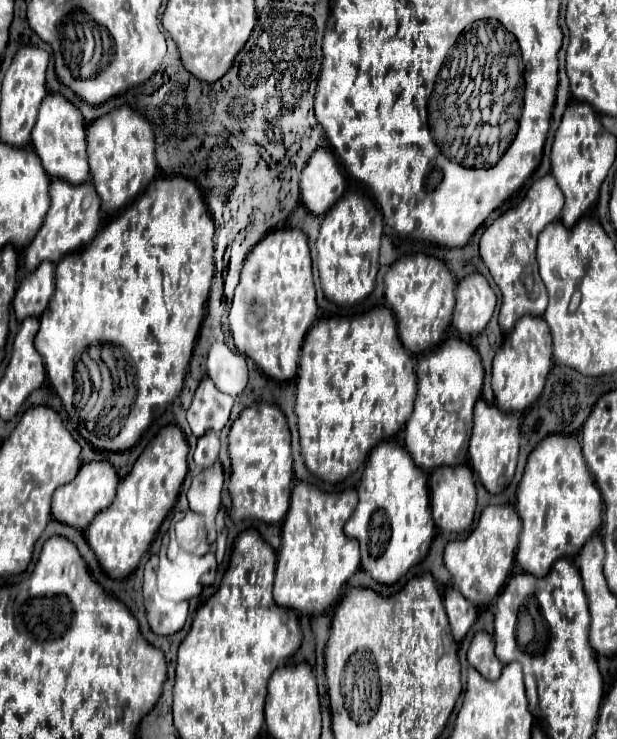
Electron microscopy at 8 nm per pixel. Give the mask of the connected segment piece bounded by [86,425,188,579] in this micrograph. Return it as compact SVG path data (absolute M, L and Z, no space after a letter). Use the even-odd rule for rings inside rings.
M176 425L164 427L144 449L144 453L134 463L132 471L118 485L114 503L96 515L92 525L86 529L86 539L96 553L100 567L112 579L128 577L140 563L142 555L154 541L166 515L172 511L182 481L188 471L188 443L184 433Z

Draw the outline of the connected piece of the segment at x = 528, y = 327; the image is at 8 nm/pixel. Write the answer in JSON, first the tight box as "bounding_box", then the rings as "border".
{"bounding_box":[492,315,552,413],"border":[[[524,315],[514,329],[506,335],[504,345],[496,351],[492,363],[492,387],[496,395],[496,407],[506,413],[522,413],[542,395],[546,375],[552,367],[552,339],[550,329],[542,317]]]}

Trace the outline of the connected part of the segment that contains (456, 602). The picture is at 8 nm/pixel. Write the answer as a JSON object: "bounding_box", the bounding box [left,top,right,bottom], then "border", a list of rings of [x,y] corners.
{"bounding_box":[444,589,478,643],"border":[[[448,589],[444,595],[444,607],[448,615],[448,623],[452,629],[452,637],[456,643],[464,639],[468,629],[474,625],[478,617],[478,609],[458,591],[458,589]]]}

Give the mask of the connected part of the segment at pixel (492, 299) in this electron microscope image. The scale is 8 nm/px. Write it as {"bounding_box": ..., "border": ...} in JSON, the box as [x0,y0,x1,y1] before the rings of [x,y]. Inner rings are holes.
{"bounding_box":[452,273,496,337],"border":[[[480,273],[464,277],[456,287],[456,307],[452,327],[462,337],[482,333],[496,309],[496,295]]]}

